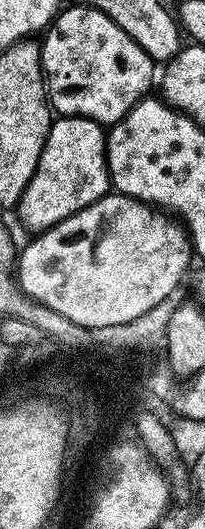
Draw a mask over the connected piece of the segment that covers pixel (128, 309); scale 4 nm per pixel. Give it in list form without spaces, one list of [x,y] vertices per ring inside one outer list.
[[[108,193],[103,199],[97,199],[92,205],[80,209],[72,217],[60,221],[54,227],[49,227],[47,231],[35,234],[34,239],[26,248],[21,248],[16,259],[16,276],[18,286],[28,297],[39,302],[40,305],[47,306],[48,309],[55,310],[60,316],[66,317],[68,321],[76,325],[86,327],[98,327],[108,325],[124,325],[128,321],[133,321],[141,314],[148,312],[154,305],[159,304],[168,293],[186,278],[186,267],[182,264],[182,250],[188,247],[188,232],[177,218],[171,217],[165,210],[155,209],[149,203],[141,203],[138,199],[133,199],[127,195]]]

